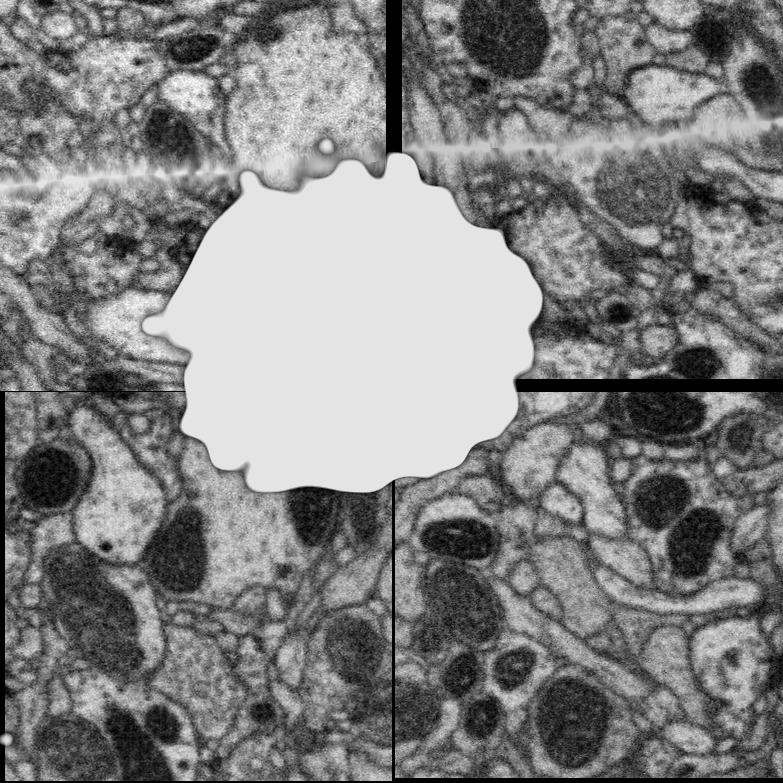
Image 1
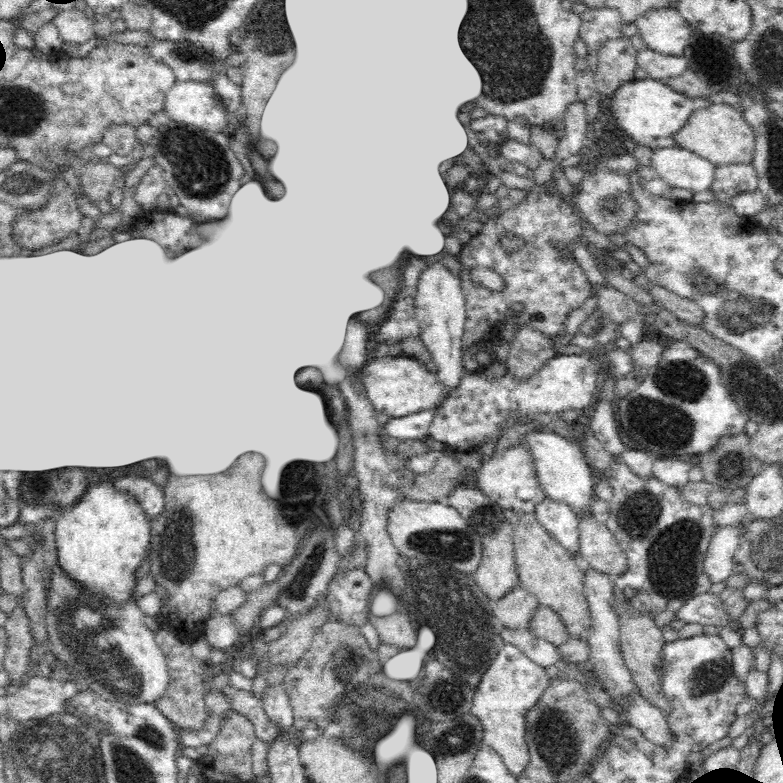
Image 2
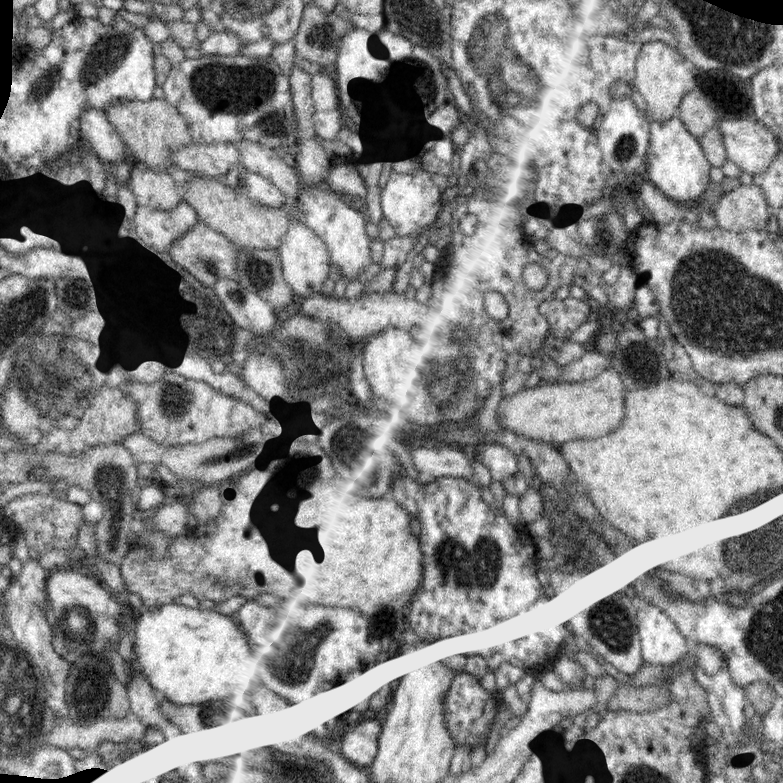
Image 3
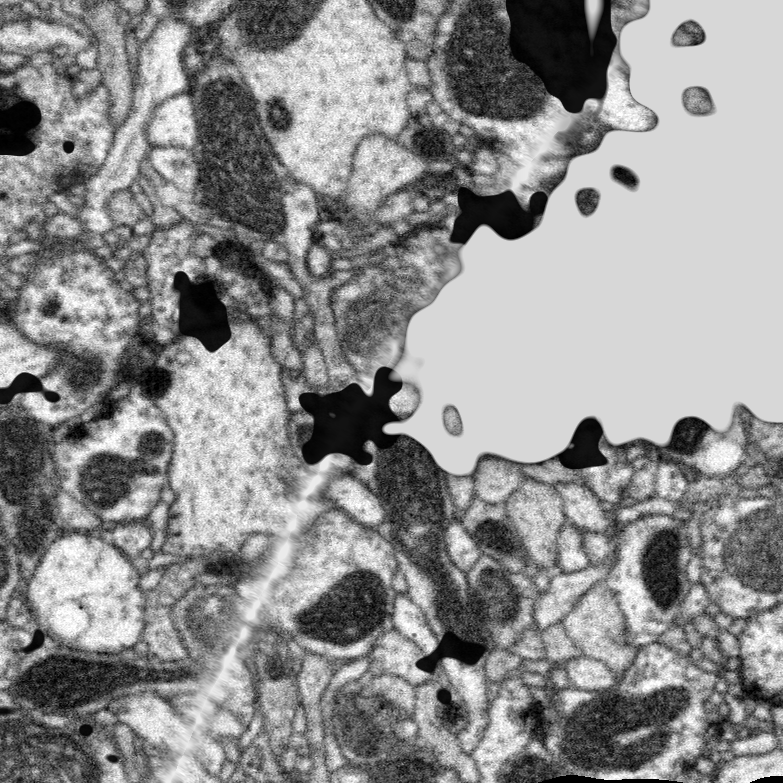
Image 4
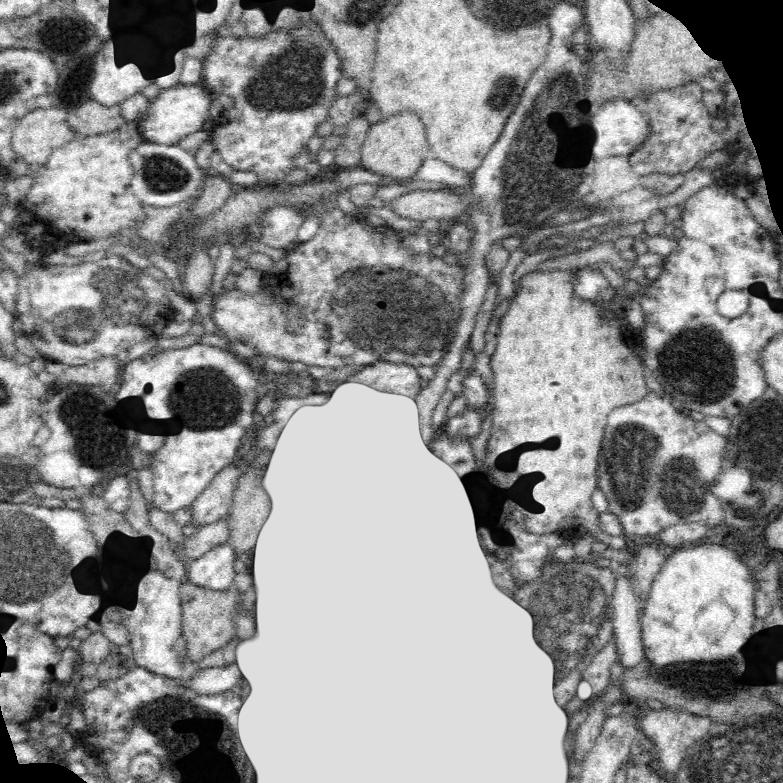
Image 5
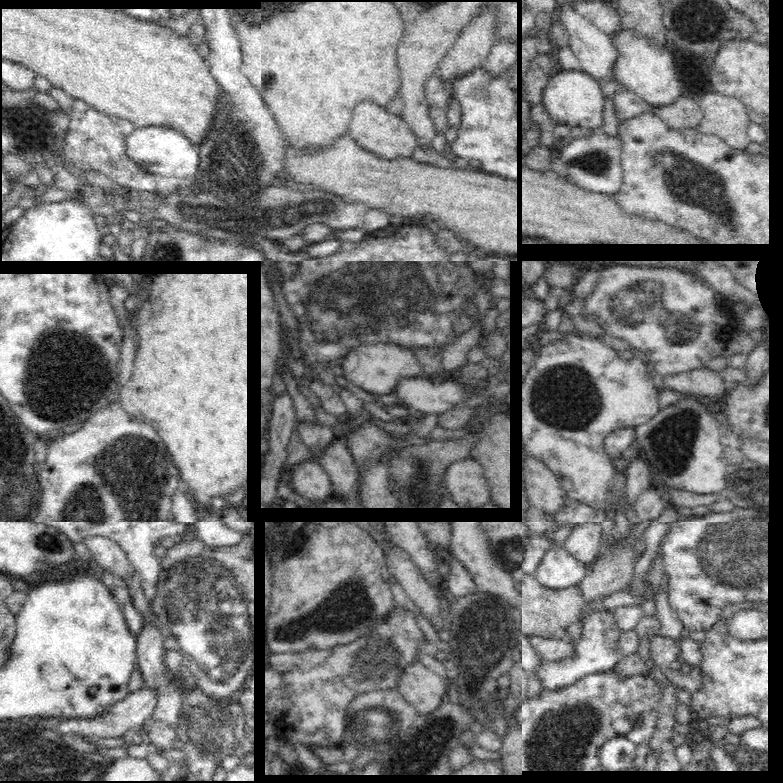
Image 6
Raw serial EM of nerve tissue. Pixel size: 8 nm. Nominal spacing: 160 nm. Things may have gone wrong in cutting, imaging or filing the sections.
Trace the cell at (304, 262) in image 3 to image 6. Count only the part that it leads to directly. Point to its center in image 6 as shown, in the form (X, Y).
(466, 483)

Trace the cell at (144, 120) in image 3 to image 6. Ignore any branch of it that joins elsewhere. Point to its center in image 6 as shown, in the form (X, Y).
(544, 613)

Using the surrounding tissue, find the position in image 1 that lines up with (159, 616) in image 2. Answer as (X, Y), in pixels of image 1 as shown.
(172, 613)

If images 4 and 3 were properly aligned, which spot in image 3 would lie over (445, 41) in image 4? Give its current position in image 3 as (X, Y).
(742, 356)

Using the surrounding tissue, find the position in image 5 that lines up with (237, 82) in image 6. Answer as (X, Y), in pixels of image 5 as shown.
(546, 74)

